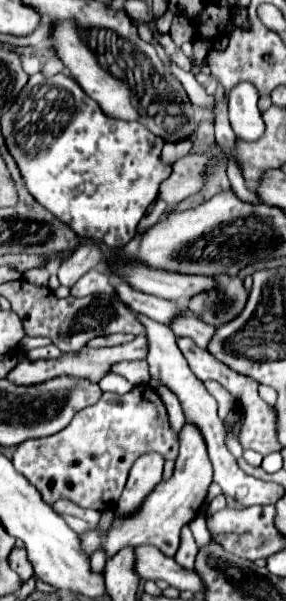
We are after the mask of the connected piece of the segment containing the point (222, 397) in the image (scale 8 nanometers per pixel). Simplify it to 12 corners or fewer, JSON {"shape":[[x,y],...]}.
{"shape":[[204,382],[218,402],[218,416],[224,420],[234,398],[218,382]]}

